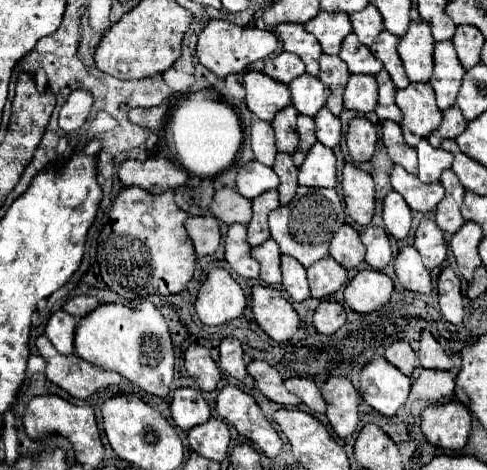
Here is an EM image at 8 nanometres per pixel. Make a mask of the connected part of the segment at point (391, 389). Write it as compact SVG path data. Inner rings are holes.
M383 356L365 362L359 376L363 400L383 416L393 416L409 396L409 386L401 378L407 376Z

